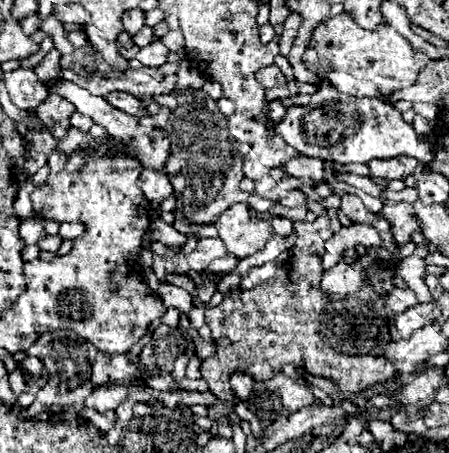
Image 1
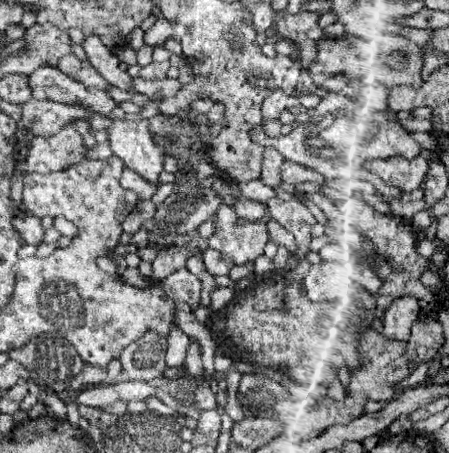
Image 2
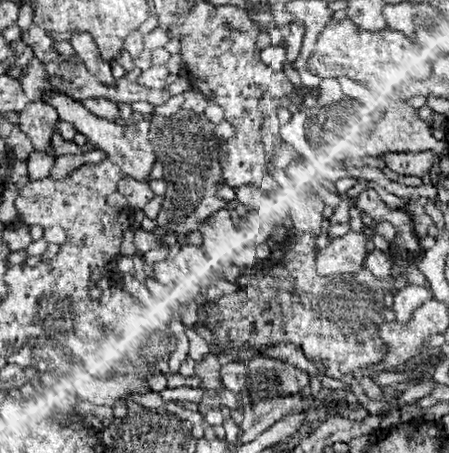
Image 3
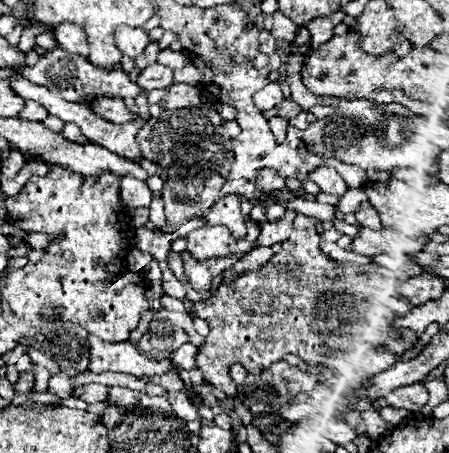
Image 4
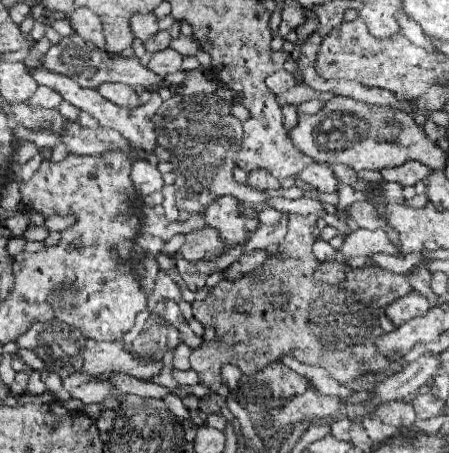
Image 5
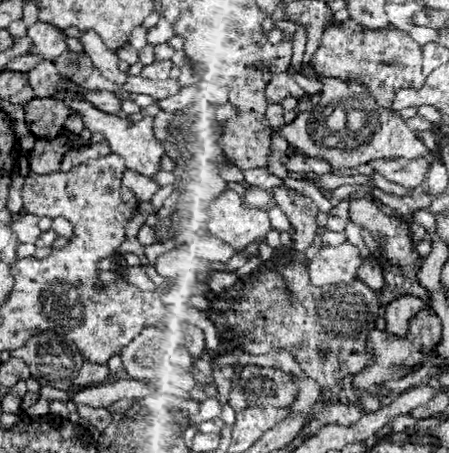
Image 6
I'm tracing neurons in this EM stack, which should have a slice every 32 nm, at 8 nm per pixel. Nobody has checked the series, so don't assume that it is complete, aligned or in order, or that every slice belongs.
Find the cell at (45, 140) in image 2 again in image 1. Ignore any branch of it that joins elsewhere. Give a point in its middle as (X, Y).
(56, 161)

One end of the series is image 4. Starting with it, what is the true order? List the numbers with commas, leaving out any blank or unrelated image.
4, 5, 1, 3, 6, 2

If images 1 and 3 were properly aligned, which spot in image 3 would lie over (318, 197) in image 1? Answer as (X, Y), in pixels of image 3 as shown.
(335, 191)

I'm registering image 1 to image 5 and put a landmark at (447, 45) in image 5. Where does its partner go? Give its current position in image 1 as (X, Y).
(437, 37)

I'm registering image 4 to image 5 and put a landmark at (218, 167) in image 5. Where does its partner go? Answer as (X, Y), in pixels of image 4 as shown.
(206, 183)

